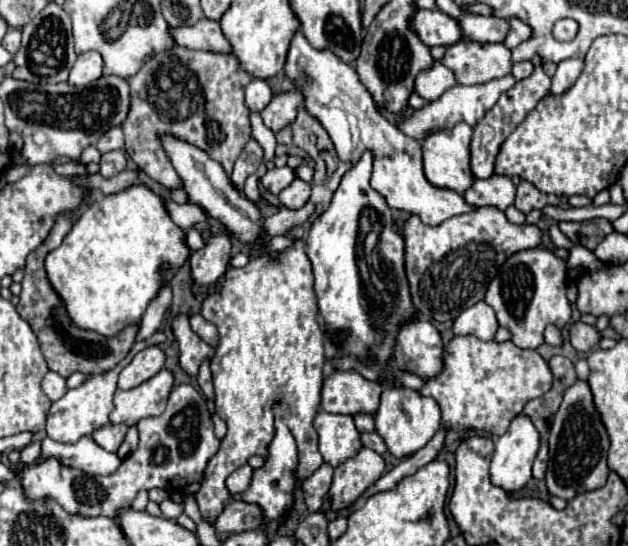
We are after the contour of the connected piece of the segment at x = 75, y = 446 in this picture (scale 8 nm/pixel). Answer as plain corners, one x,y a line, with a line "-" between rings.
45,437
41,441
41,455
31,465
51,457
55,457
61,465
81,469
87,475
111,475
121,465
121,459
115,453
105,451
93,443
91,437
81,437
77,443
55,443
53,439

